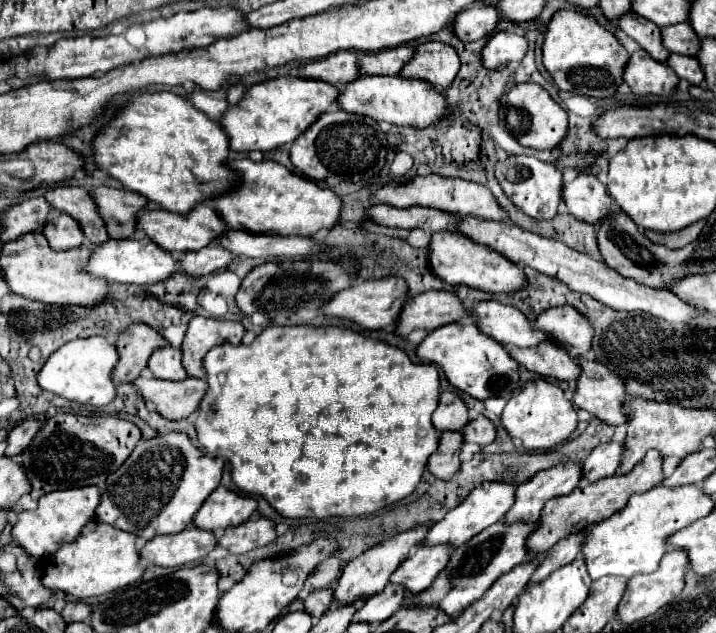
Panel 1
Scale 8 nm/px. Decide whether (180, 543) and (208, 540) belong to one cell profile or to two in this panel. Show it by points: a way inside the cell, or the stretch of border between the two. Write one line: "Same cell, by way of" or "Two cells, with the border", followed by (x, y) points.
Same cell, by way of (186, 537)

